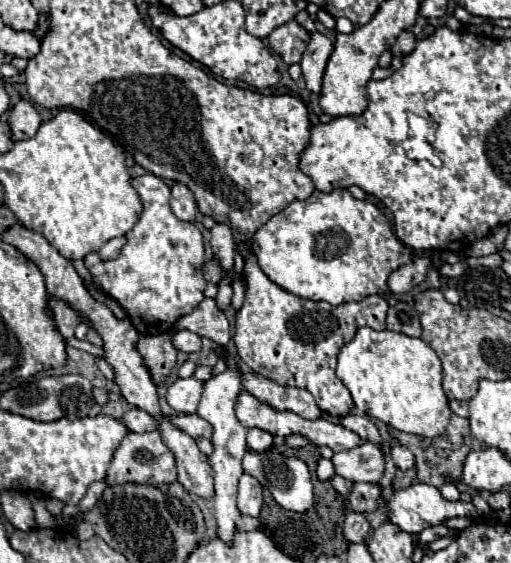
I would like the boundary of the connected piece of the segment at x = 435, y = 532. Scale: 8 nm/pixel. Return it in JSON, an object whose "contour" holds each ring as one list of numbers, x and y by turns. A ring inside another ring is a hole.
{"contour":[[444,525,428,527,428,529,424,529,424,531,418,535,418,543,414,543,414,547,416,547,416,545,422,545,422,547,424,547,424,543,432,543,432,541,436,541,436,539,442,537,442,535,454,535,454,531,446,529]]}

